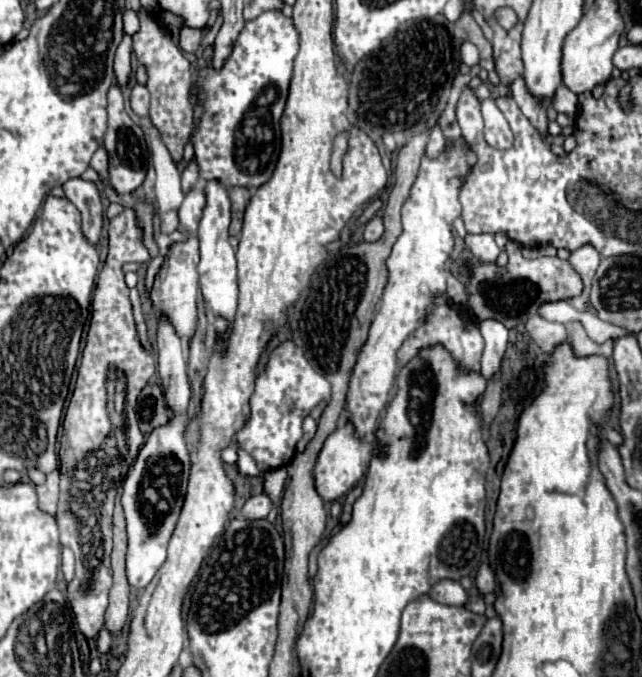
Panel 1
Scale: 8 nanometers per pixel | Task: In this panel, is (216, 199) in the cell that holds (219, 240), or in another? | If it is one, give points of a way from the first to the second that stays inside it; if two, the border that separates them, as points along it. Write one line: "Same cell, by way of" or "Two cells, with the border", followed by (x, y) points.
Same cell, by way of (225, 203)

